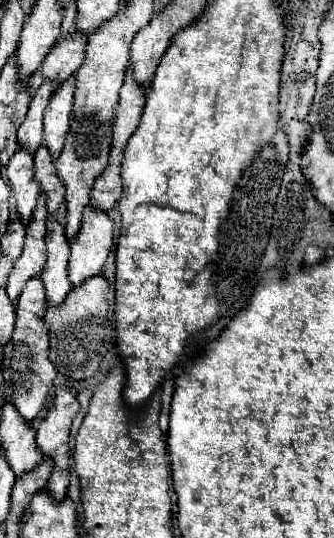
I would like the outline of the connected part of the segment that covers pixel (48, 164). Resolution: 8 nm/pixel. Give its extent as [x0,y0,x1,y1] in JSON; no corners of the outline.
[34,145,66,213]

